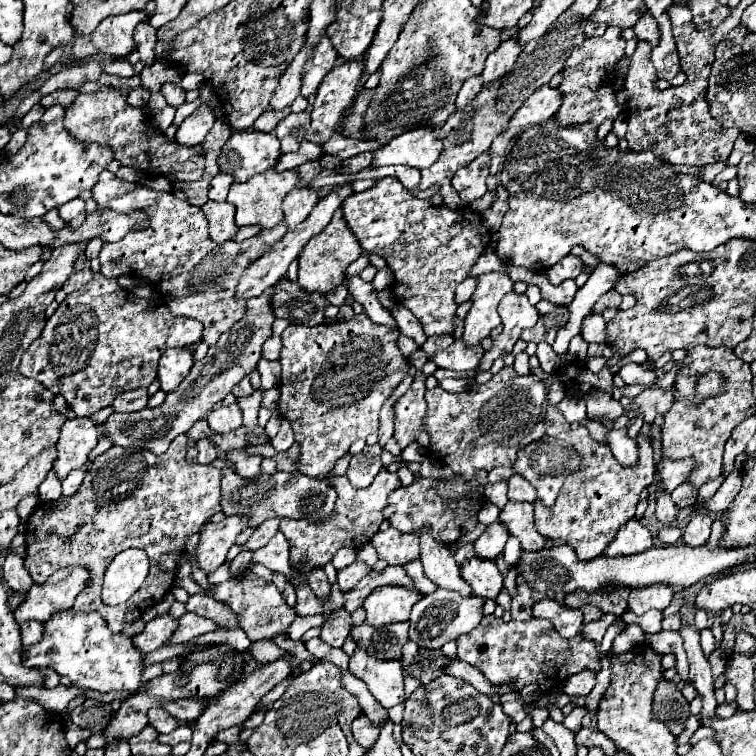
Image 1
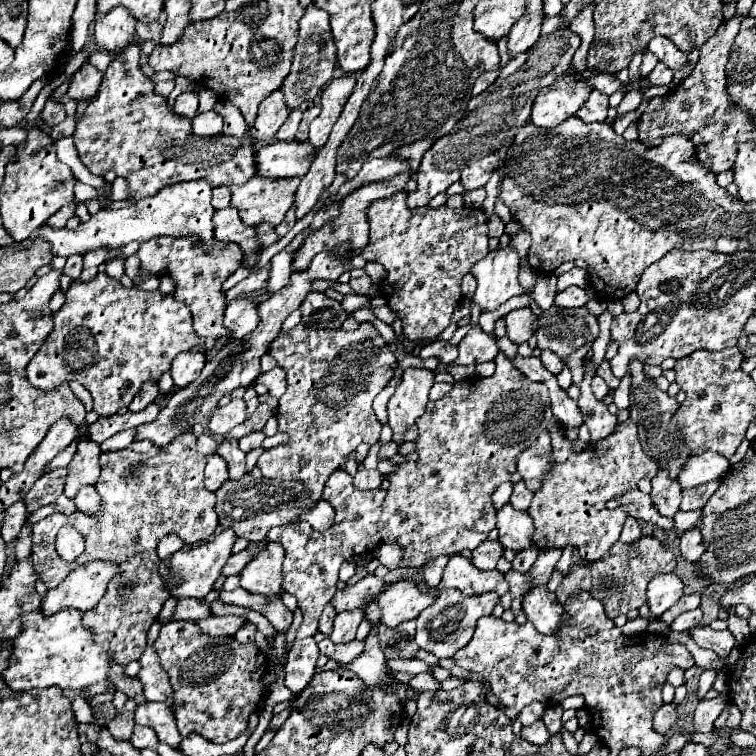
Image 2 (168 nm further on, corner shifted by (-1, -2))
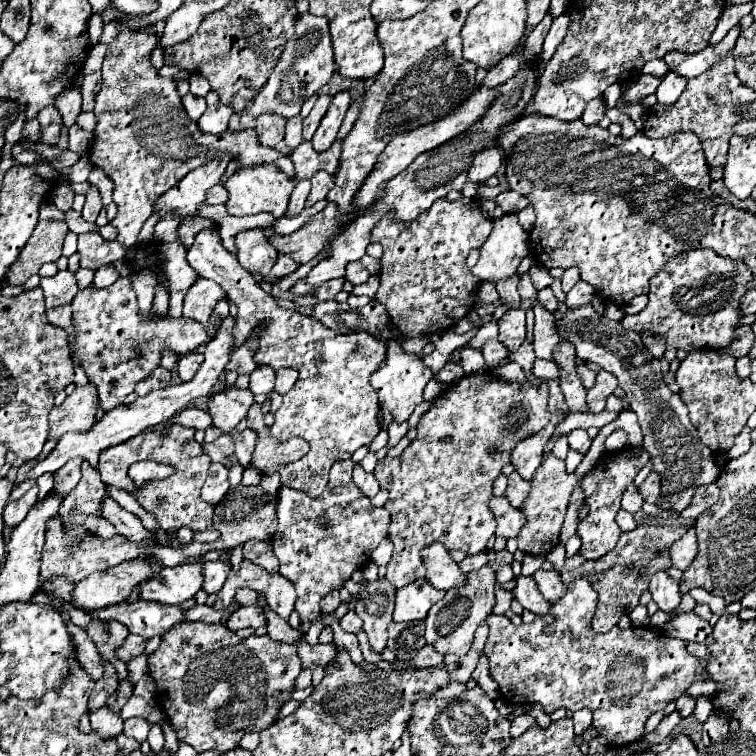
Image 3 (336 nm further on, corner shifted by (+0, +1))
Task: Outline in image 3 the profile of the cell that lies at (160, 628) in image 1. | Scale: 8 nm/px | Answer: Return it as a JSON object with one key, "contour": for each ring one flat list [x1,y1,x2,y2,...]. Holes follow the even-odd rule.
{"contour":[[227,613,215,625,205,623,177,623,161,637,161,645,153,651,149,661,149,675,157,687,157,701,165,709,165,715,175,729,179,741,191,745,197,753,217,749,227,753,235,749,245,733,263,731,271,723,277,721,281,707,291,699,295,689,295,679,301,673,301,661,297,655,297,643,281,643,271,637,235,637,235,633,227,627]]}

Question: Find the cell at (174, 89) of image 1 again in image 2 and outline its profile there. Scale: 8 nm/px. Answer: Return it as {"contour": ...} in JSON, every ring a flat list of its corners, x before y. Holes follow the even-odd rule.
{"contour":[[190,90,182,92,178,98,176,98,176,104,174,104,174,112,186,116,186,118,194,118,196,112,198,112,198,96]]}

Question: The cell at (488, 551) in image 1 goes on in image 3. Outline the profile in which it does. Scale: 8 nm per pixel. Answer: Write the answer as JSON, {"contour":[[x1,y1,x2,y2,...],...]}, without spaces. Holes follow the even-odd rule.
{"contour":[[479,553,479,555,469,555,469,557,465,557,465,559,459,563,459,567,461,567,463,573,471,573,471,571,481,569,485,563,487,563,487,553]]}

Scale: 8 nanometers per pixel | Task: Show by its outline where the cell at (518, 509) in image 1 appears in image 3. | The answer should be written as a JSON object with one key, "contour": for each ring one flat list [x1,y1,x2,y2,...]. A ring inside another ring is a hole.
{"contour":[[491,497,489,499,489,509,497,519,497,531,495,537,517,537,517,533,521,531,525,519,523,513,515,507,511,507,511,503,505,497]]}

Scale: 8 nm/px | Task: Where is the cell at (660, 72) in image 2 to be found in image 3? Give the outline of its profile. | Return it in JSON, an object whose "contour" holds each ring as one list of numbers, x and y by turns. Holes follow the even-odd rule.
{"contour":[[637,75,635,79,631,79,629,87,627,87,627,93,625,93,625,103,627,105,637,105,641,103,647,95,653,95,659,87,661,79,653,77,653,75]]}

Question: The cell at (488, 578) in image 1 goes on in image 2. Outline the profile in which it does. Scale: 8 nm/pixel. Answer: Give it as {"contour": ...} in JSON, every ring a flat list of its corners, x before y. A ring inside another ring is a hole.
{"contour":[[454,554,442,576,444,588,456,588,464,596,480,596,486,592,496,592,498,596,508,592,508,580,498,570,478,570,468,558]]}

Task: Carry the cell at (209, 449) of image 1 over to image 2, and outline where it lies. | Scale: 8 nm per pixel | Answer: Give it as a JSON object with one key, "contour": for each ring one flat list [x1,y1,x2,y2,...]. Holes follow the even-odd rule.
{"contour":[[218,454,208,456,208,462,206,462,206,482,204,482,204,486,214,492,214,490,218,490,226,480,228,480,228,468,226,468,224,458,220,458]]}

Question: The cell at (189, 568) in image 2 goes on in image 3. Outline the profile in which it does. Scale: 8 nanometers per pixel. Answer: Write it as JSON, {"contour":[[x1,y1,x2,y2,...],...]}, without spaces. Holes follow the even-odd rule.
{"contour":[[201,563,163,567,159,575,149,579,139,593,139,599,155,601,161,605,181,605,187,599,193,599,195,593,203,587]]}

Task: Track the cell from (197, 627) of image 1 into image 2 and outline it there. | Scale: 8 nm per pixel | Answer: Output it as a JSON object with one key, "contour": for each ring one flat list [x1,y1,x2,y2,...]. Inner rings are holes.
{"contour":[[210,616,206,620,196,620,202,634,208,636,232,636,246,620,240,616]]}

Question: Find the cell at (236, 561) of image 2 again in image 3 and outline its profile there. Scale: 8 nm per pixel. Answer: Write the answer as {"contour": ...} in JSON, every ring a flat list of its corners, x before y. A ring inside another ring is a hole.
{"contour":[[223,561,205,563,205,565,203,565,203,575,205,575,203,591,207,591,209,595,211,595,211,593,217,593,217,591,223,587,223,583,225,583,227,571,229,571,229,563,223,563]]}

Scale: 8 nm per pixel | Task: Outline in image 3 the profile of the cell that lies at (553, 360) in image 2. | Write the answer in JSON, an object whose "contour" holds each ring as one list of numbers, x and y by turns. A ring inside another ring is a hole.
{"contour":[[535,359,535,367,533,367,533,375,541,377,541,379,557,379,557,365,553,361,545,361,545,359]]}

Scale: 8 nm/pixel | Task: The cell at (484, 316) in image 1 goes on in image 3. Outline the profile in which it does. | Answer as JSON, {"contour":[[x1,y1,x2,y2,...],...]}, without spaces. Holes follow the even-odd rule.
{"contour":[[515,211,495,221,489,239,479,249,479,261,471,269,485,283,497,283,515,275,519,263,529,255,529,237,519,225]]}

